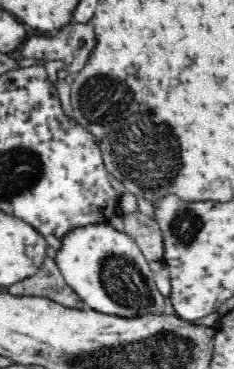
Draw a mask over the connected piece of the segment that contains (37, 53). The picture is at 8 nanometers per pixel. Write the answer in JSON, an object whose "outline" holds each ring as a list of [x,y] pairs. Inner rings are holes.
{"outline":[[[76,24],[64,27],[54,36],[35,35],[23,46],[26,59],[40,61],[61,60],[66,63],[68,74],[78,74],[86,67],[96,50],[98,38],[90,24]]]}

